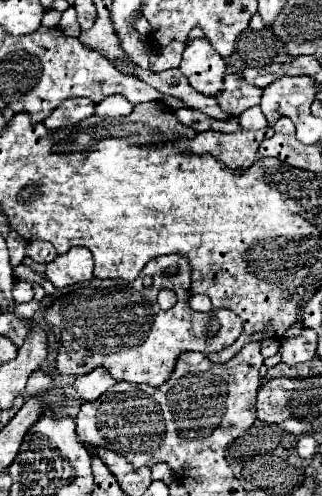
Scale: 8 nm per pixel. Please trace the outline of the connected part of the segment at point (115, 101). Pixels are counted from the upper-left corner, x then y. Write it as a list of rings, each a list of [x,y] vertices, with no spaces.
[[[112,95],[96,105],[96,115],[100,117],[118,117],[118,115],[130,115],[132,105],[122,95]]]

